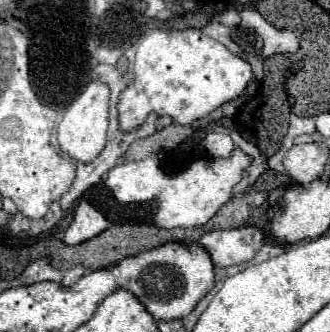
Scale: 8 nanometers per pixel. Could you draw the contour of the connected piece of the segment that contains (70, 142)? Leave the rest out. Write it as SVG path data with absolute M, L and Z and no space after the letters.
M91 82L69 104L69 108L65 110L65 116L59 124L59 130L57 130L59 148L63 154L67 154L69 158L75 158L77 162L83 162L83 164L89 164L99 156L99 152L103 150L105 140L107 140L107 116L109 116L107 102L109 102L109 88L103 86L101 82Z

